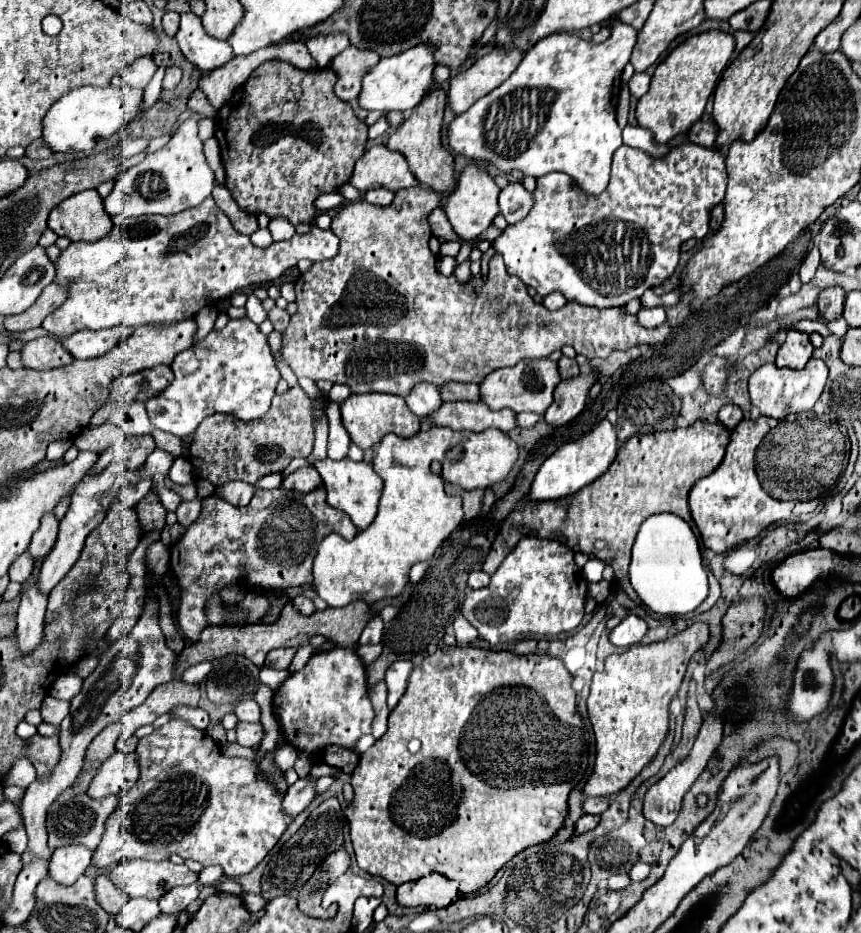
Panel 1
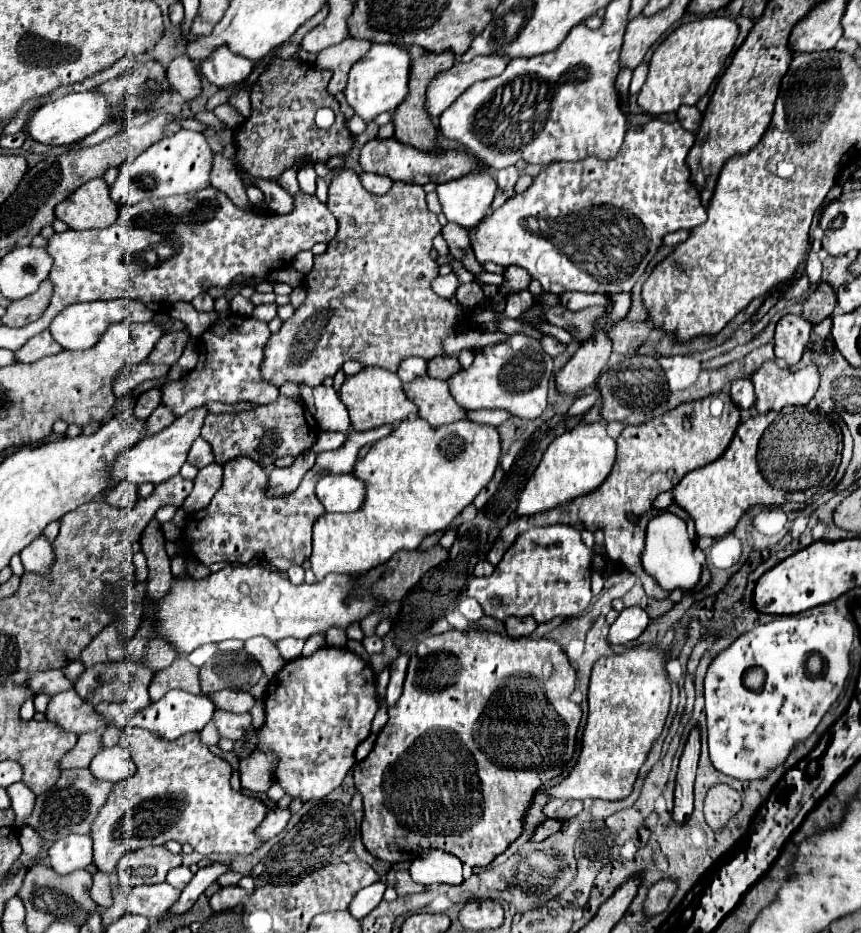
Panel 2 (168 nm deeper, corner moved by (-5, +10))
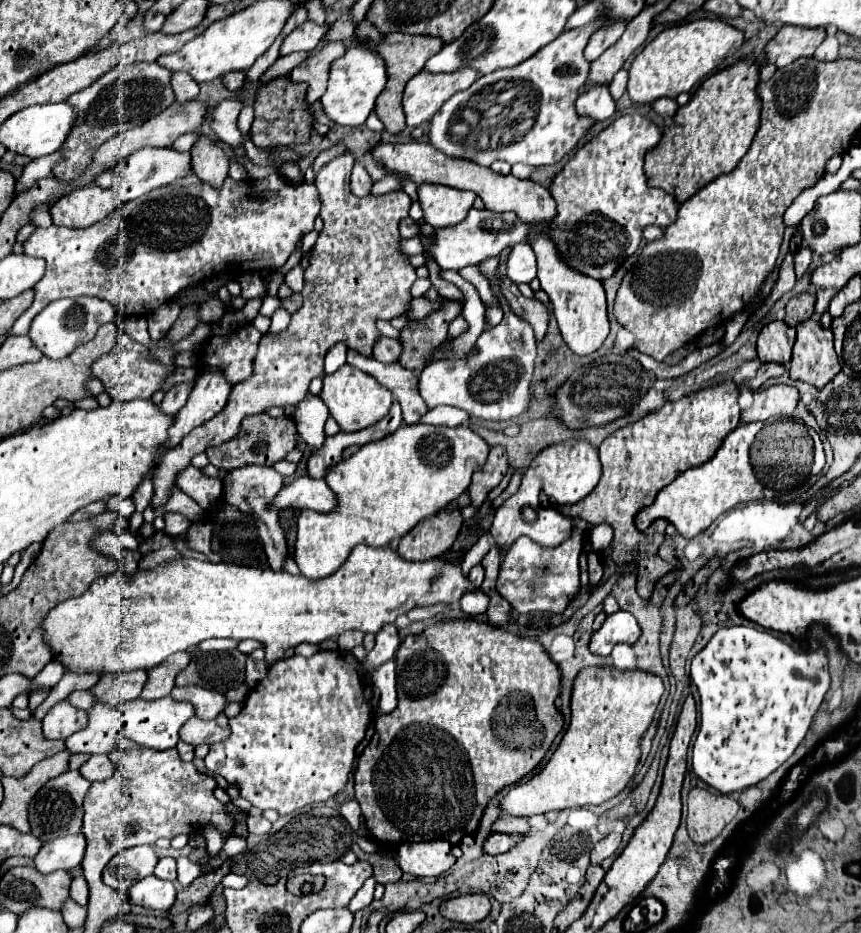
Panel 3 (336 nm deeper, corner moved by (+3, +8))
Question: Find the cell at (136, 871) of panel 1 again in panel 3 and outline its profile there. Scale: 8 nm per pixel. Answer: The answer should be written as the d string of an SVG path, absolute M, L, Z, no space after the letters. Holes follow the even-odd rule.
M135 846L125 852L119 852L105 868L105 884L117 888L119 892L127 892L131 884L153 874L159 856L155 854L155 846Z

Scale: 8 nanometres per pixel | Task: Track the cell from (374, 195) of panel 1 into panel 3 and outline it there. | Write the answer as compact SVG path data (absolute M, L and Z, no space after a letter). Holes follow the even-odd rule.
M355 162L353 166L353 174L351 174L351 192L359 198L363 196L369 196L371 194L371 188L373 188L373 178L371 174L365 170L363 164Z

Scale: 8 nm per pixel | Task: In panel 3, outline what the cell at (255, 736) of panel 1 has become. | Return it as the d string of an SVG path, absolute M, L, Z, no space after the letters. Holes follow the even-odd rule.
M225 716L217 718L217 720L201 720L201 718L193 718L189 720L189 724L185 724L185 728L181 728L181 740L189 742L189 744L215 744L221 742L229 736L229 724L221 724L219 720L227 720Z

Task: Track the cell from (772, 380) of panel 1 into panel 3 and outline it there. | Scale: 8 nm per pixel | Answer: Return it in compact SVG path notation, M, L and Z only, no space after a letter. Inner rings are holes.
M773 384L753 392L753 406L741 412L741 422L759 422L771 416L787 416L799 404L799 390L789 384Z

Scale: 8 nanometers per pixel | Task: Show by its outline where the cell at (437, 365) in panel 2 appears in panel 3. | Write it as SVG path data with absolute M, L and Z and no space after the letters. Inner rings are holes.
M447 300L439 312L425 318L425 330L421 330L421 326L401 330L401 364L413 372L421 372L431 362L433 352L443 346L449 322L461 312L463 304L459 300Z

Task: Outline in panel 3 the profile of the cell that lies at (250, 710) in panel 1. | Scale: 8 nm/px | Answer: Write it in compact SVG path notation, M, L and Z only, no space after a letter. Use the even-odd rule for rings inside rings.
M185 686L185 688L173 688L171 696L175 700L185 700L195 706L195 714L205 720L213 720L219 714L223 714L223 708L227 706L227 698L217 690L205 690L201 686Z

